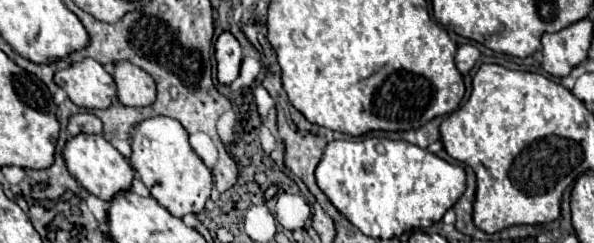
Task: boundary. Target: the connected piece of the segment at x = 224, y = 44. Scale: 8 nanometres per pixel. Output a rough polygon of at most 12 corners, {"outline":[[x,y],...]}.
{"outline":[[224,31],[216,41],[218,81],[230,85],[240,73],[242,47]]}

